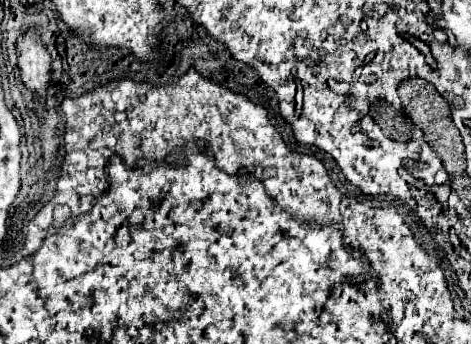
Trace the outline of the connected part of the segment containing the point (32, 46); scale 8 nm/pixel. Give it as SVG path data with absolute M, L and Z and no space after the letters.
M27 31L17 41L19 51L19 69L21 69L21 81L27 89L35 91L39 99L45 99L45 91L49 85L49 53L43 47L37 31Z

